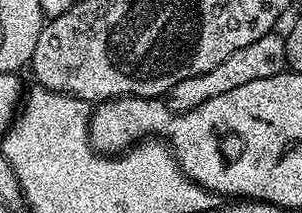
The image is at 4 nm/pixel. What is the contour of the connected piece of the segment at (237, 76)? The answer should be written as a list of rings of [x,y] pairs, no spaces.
[[[271,32],[260,36],[260,40],[252,40],[252,44],[240,48],[240,52],[232,52],[232,56],[228,56],[228,60],[220,60],[216,68],[208,68],[208,72],[188,80],[180,80],[180,84],[168,92],[168,105],[171,110],[183,114],[204,104],[204,100],[212,100],[212,96],[224,96],[224,92],[232,92],[232,88],[240,88],[240,84],[249,84],[252,80],[268,80],[268,76],[276,76],[286,69],[285,37]]]

